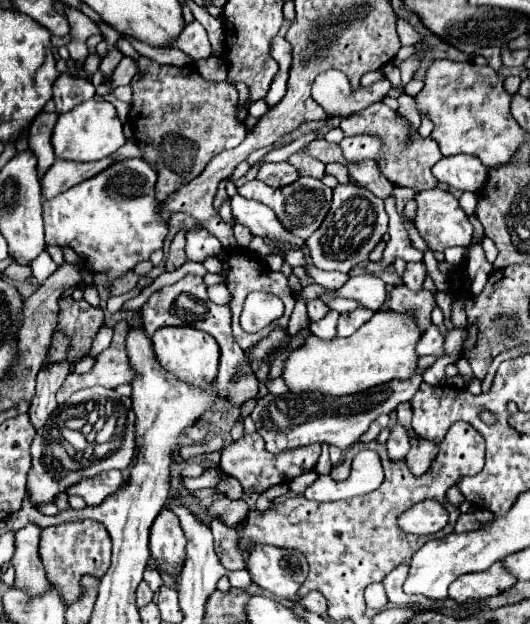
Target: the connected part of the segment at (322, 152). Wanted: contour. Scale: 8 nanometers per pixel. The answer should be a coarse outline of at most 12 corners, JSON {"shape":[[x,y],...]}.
{"shape":[[314,139],[308,153],[324,163],[344,163],[342,147]]}

